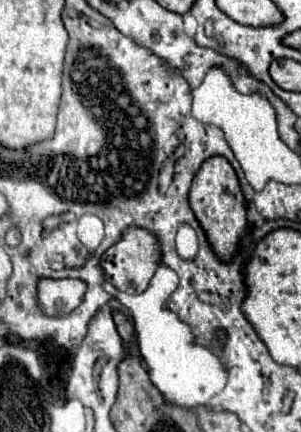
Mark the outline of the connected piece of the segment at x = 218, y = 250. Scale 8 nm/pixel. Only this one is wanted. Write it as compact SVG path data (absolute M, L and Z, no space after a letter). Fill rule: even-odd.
M209 158L205 166L197 172L197 178L193 180L191 194L189 194L191 210L195 212L195 218L199 220L215 256L221 262L231 262L239 240L243 238L247 230L247 216L245 216L245 198L239 188L239 180L235 176L235 170L225 158Z

